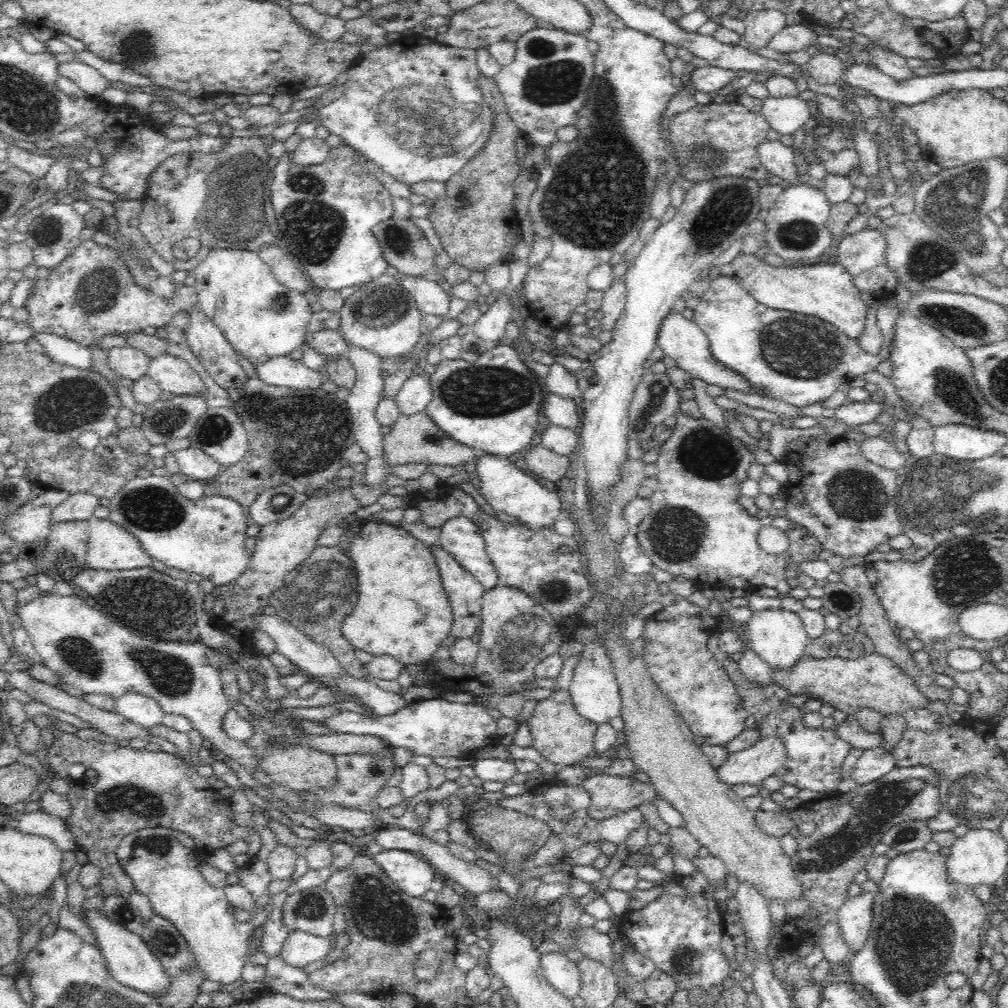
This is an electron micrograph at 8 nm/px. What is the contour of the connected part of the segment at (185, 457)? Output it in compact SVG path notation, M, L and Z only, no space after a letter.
M191 446L176 451L174 456L179 464L179 472L186 474L192 481L207 483L222 471L221 464L218 464L210 455Z

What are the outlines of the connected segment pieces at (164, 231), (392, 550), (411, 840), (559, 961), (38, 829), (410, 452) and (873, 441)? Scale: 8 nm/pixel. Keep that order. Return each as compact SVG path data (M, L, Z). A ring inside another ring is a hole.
M230 136L216 154L172 156L149 178L138 230L148 245L172 264L174 271L194 271L212 249L256 251L262 244L274 244L276 232L272 232L272 224L258 224L258 216L264 214L264 184L268 180L268 188L272 188L275 162L261 138L252 136ZM250 236L256 236L258 246L246 244L254 240ZM192 238L201 243L199 253L191 260L179 261L173 255L173 248L180 241Z
M370 521L348 544L358 572L358 604L342 633L356 650L393 656L404 666L431 660L453 630L454 618L431 547L398 525Z
M392 826L384 827L377 830L376 843L386 849L386 851L396 849L414 853L432 866L437 874L442 872L444 880L451 884L456 884L456 886L460 886L462 890L468 892L471 896L475 897L479 894L484 894L484 892L494 892L501 888L498 875L492 875L490 871L476 865L474 862L466 862L465 860L456 858L456 856L453 856L448 851L447 846L433 842L432 838L426 838L420 832Z
M546 952L541 954L541 971L545 980L558 993L571 1001L580 996L581 970L577 962L572 961L564 952Z
M45 810L24 811L18 820L17 829L24 834L37 834L38 836L47 836L51 838L60 851L75 851L77 845L72 831L68 828L67 823L60 816L48 814Z
M425 410L416 414L400 414L391 426L391 430L384 434L384 448L389 466L403 464L419 464L430 466L458 466L465 465L470 460L476 461L478 453L465 444L456 442L428 416Z
M865 436L859 443L860 453L864 455L864 458L882 468L897 471L908 466L908 454L899 452L894 444L886 441L884 436Z

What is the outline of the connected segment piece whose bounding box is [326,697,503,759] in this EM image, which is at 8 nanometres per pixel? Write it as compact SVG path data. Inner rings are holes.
M436 697L432 700L418 700L405 705L401 710L385 716L362 716L356 712L342 712L326 724L341 733L371 734L385 740L392 748L404 748L413 755L463 758L472 750L494 744L494 736L503 730L494 718L487 714L486 708L474 702L458 704Z

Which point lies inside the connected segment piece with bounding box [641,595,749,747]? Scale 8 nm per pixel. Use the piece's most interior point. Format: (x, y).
(676, 655)

